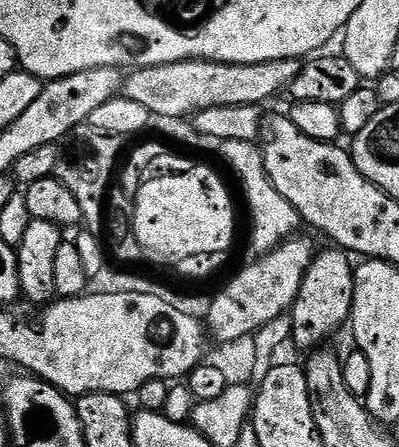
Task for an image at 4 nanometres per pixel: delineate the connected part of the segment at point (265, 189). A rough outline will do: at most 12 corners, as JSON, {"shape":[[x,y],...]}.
{"shape":[[253,142],[220,143],[245,189],[254,255],[299,226],[297,209],[271,184]]}

